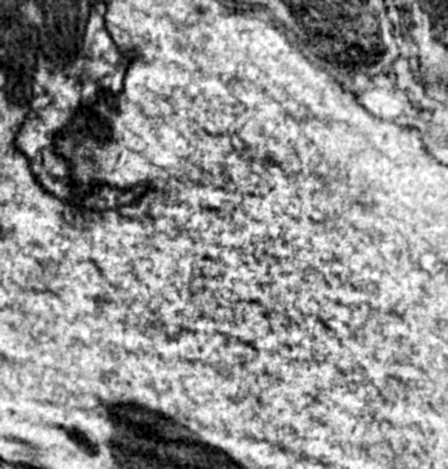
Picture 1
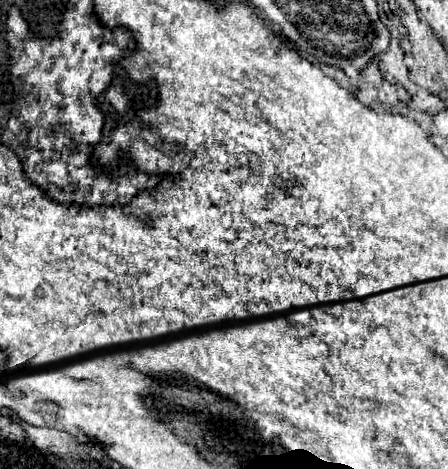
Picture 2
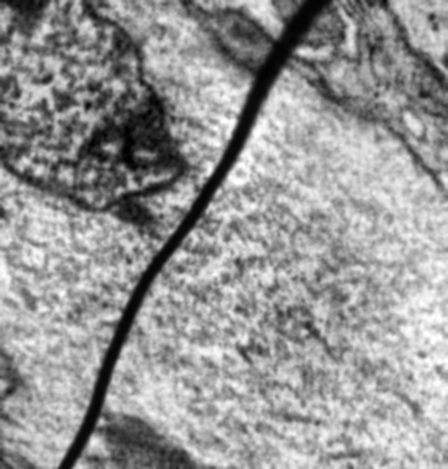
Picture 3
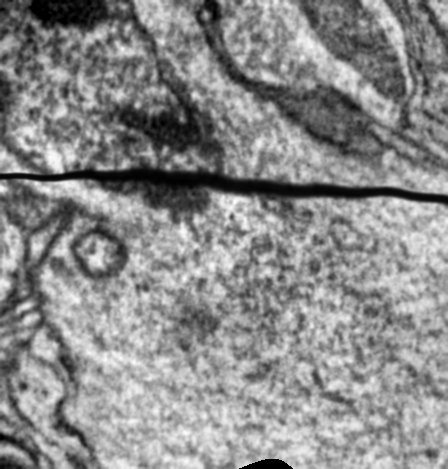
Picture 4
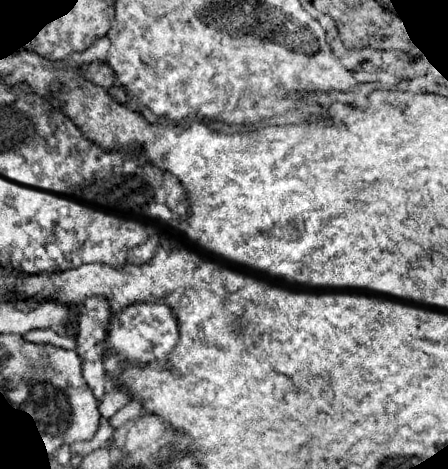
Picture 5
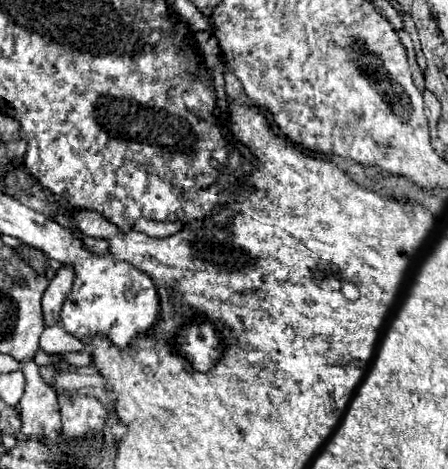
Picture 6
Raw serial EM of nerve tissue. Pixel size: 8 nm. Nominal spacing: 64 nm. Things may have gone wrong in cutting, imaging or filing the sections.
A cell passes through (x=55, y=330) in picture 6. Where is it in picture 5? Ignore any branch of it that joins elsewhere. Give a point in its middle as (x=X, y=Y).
(x=110, y=404)

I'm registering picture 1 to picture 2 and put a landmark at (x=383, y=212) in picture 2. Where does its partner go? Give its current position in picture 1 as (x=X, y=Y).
(x=364, y=236)

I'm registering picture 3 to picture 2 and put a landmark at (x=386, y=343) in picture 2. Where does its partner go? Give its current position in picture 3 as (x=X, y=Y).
(x=329, y=360)

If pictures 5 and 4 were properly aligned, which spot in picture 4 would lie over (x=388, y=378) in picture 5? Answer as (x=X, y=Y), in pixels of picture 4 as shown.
(x=286, y=422)

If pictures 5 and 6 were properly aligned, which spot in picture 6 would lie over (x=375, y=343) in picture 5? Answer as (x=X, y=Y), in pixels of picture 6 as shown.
(x=314, y=428)

